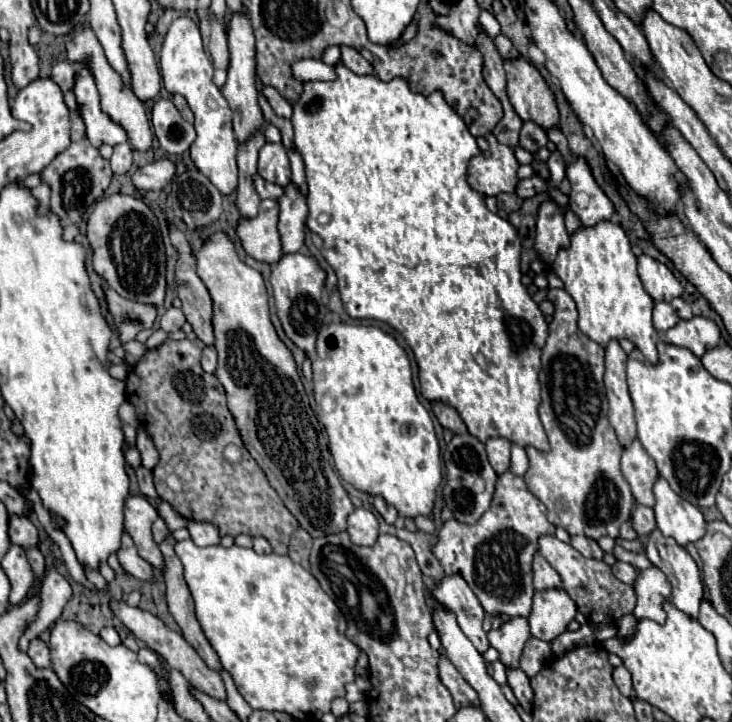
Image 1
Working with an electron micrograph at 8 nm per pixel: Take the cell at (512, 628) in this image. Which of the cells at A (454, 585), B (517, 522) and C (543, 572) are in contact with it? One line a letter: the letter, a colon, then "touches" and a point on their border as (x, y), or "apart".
A: touches (487, 638)
B: touches (518, 616)
C: apart

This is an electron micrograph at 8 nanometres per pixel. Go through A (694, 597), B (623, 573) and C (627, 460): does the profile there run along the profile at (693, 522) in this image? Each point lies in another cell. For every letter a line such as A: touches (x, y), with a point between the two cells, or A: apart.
A: touches (670, 537)
B: apart
C: touches (653, 491)

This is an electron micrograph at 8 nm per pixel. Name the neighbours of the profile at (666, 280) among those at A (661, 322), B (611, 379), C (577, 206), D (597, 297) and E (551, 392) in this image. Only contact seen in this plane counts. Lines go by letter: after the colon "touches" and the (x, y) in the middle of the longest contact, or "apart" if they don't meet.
A: touches (662, 300)
B: apart
C: apart
D: touches (642, 282)
E: apart

